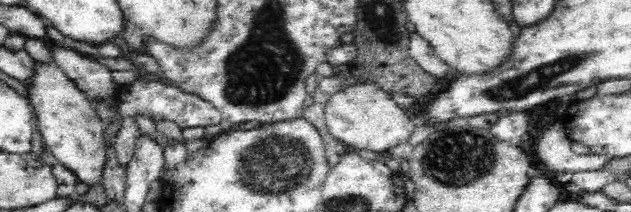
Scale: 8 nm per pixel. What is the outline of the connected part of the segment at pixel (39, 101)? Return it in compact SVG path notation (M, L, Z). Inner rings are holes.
M54 58L48 63L34 62L31 76L23 84L28 91L29 104L34 107L36 128L41 132L46 150L58 163L72 170L79 182L90 187L100 184L107 154L103 138L105 123L86 94Z

